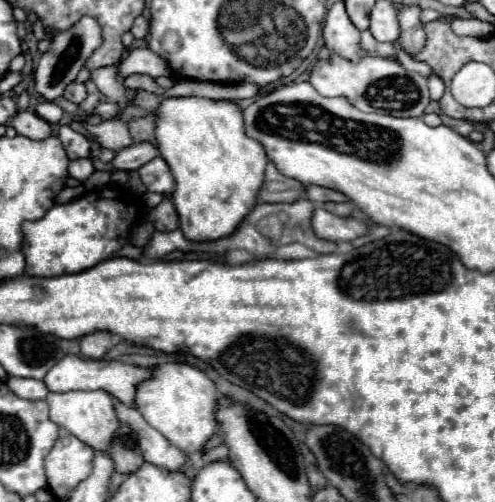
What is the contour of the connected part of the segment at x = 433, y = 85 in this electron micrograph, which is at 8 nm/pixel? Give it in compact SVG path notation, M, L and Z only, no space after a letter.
M435 73L429 75L429 93L431 93L431 99L441 99L443 91L445 91L445 85L443 85L443 79L437 77Z

